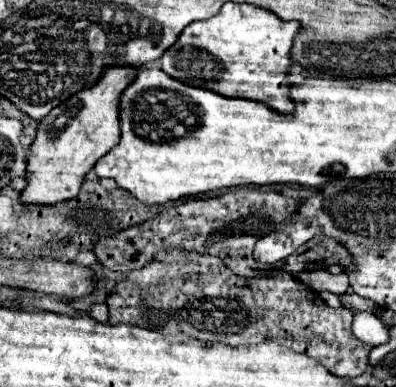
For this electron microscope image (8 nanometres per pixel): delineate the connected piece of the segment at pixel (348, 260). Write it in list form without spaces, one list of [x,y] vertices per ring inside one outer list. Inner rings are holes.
[[[314,238],[308,242],[308,246],[298,248],[298,252],[294,252],[288,258],[288,262],[280,264],[280,268],[286,268],[288,272],[298,274],[298,272],[306,272],[306,270],[328,268],[332,264],[340,264],[344,268],[352,266],[352,256],[346,252],[346,248],[336,244],[336,240],[328,238],[326,246],[328,248],[324,248],[322,238]]]

